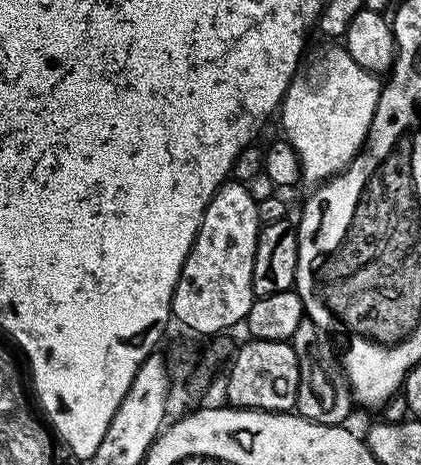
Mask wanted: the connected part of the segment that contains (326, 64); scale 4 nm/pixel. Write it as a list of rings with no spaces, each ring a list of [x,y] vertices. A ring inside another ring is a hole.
[[[329,45],[302,79],[300,76],[290,83],[279,116],[284,138],[299,157],[306,184],[320,185],[339,174],[365,146],[382,86],[382,80],[355,62],[341,45]]]

